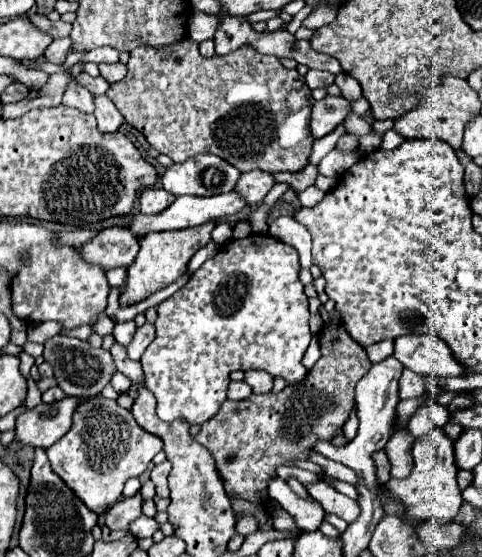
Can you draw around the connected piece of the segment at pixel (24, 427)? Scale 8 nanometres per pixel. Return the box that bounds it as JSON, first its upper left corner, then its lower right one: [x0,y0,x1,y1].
[17,397,81,447]

